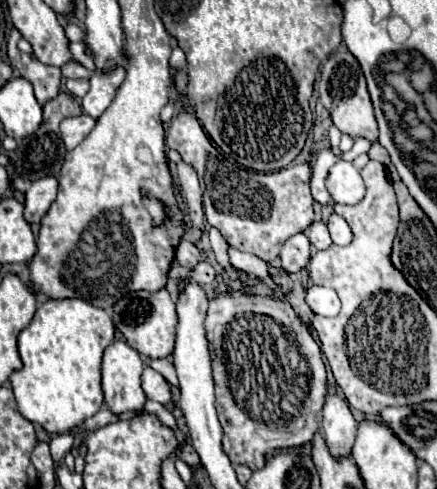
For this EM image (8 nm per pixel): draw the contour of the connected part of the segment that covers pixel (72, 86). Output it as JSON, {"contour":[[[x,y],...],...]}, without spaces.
{"contour":[[[66,80],[66,88],[70,94],[82,98],[88,92],[88,80]]]}

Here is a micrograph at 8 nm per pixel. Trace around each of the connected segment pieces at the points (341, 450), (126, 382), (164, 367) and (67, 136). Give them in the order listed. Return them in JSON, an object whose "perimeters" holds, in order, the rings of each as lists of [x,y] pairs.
{"perimeters":[[[[336,394],[328,396],[322,410],[322,434],[330,454],[336,460],[350,456],[356,432],[358,432],[358,422],[354,420],[348,404]]],[[[116,340],[104,352],[102,390],[112,414],[142,412],[146,396],[142,392],[144,362],[124,340]]],[[[148,358],[146,364],[150,364],[156,372],[160,372],[160,374],[170,382],[172,392],[178,392],[178,380],[176,380],[176,372],[174,372],[174,366],[172,366],[170,358],[168,358],[168,360],[150,360],[150,358]]],[[[82,114],[76,118],[64,118],[60,124],[60,132],[62,132],[62,140],[64,140],[66,148],[68,150],[76,148],[90,134],[94,124],[96,124],[96,120],[88,114]]]]}

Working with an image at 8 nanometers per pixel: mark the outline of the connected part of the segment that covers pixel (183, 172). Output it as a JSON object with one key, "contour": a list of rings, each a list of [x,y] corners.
{"contour":[[[178,162],[178,180],[184,190],[184,198],[188,205],[188,216],[194,228],[204,230],[204,208],[202,208],[202,190],[194,168],[186,162]]]}

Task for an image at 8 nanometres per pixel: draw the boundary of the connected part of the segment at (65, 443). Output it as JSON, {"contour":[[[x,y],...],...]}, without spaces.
{"contour":[[[60,434],[60,436],[52,438],[52,442],[50,442],[50,454],[52,454],[52,458],[54,458],[56,464],[62,462],[64,456],[72,450],[72,442],[74,442],[72,434]]]}

